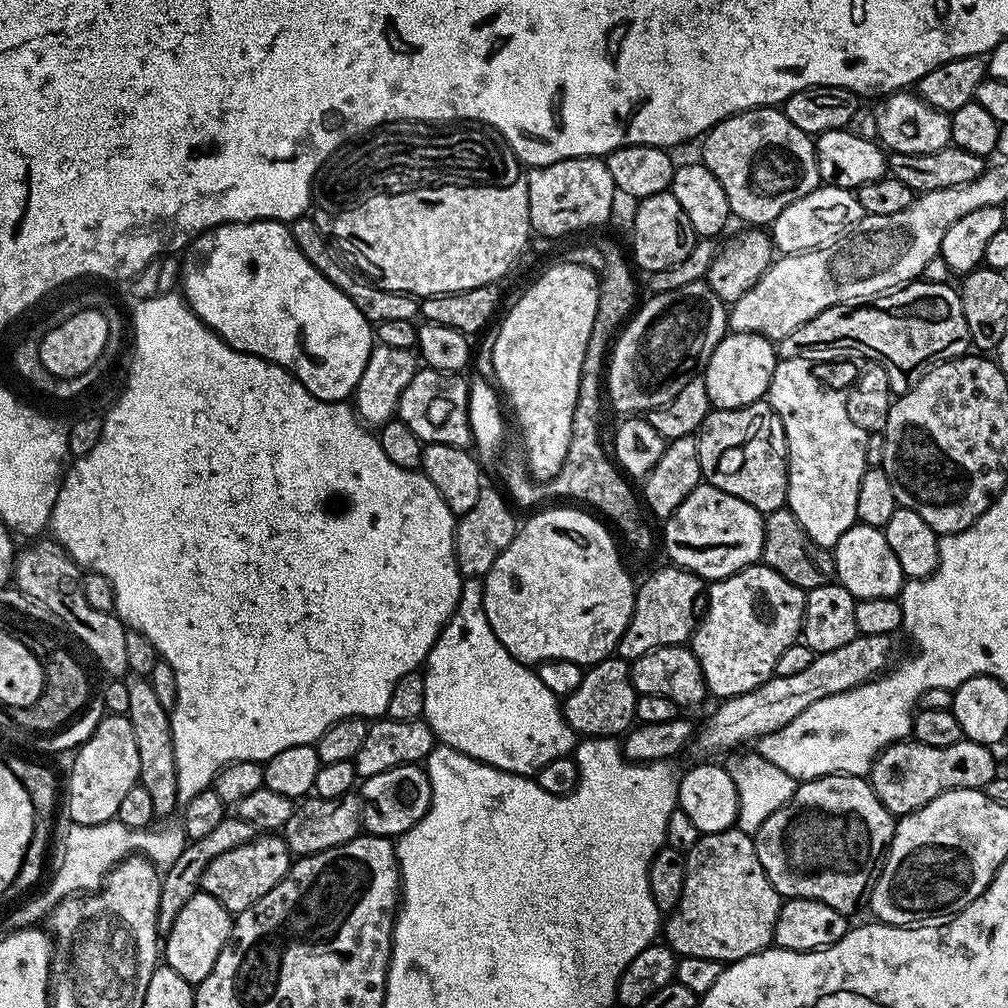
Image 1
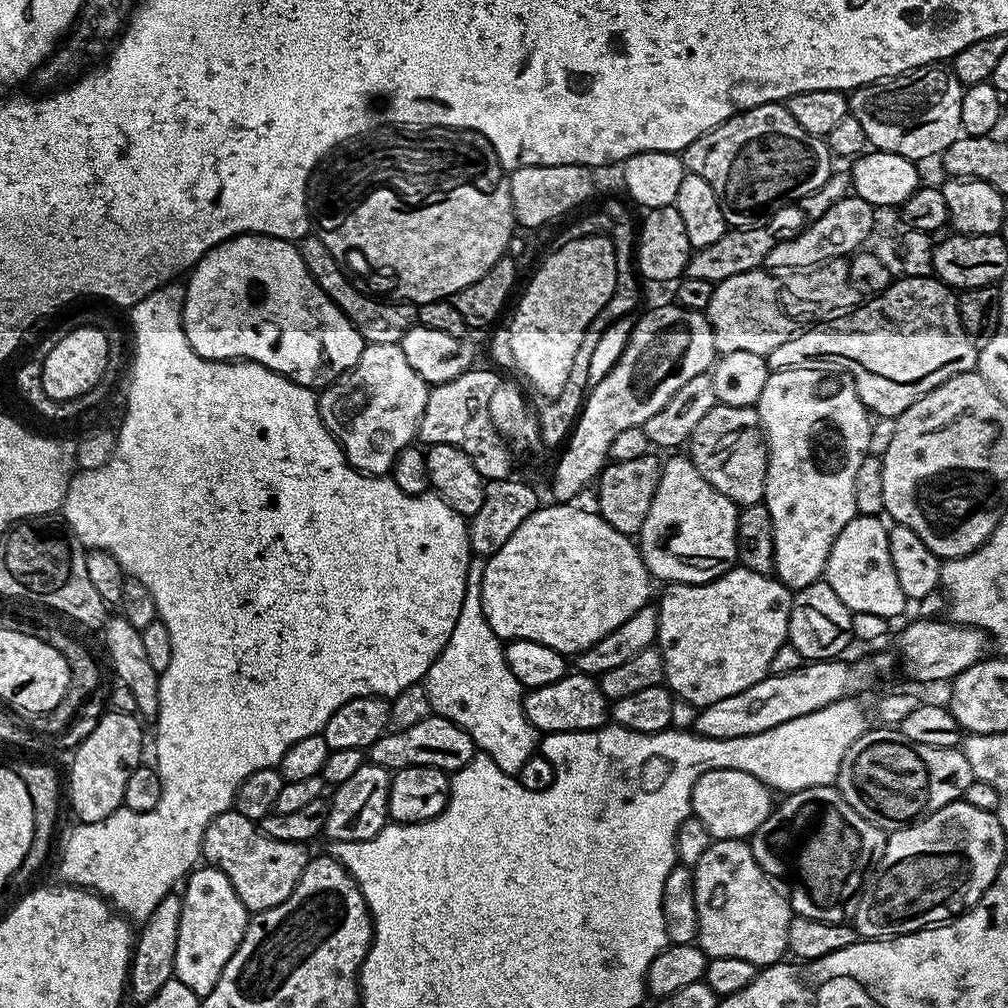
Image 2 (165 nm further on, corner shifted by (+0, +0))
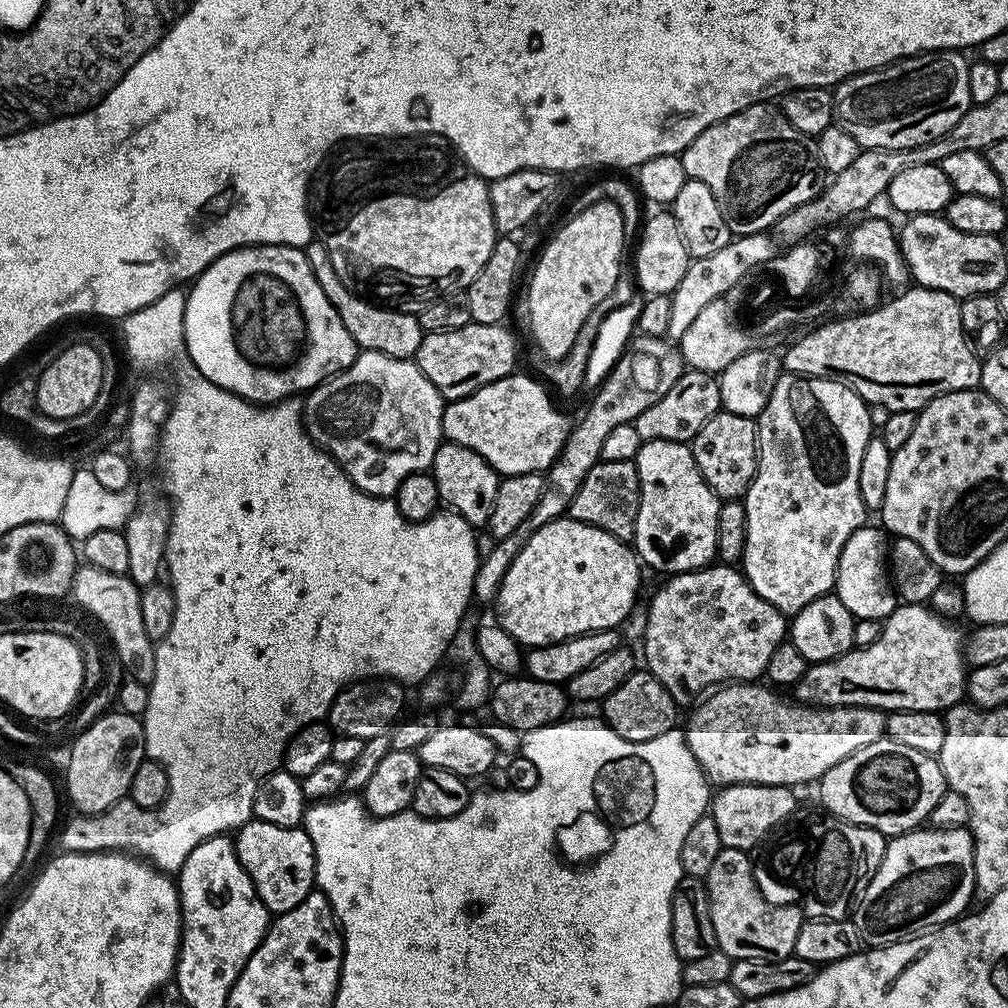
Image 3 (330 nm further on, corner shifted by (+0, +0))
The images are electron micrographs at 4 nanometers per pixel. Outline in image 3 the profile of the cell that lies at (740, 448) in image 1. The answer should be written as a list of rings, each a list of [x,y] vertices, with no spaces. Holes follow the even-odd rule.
[[[723,410],[716,412],[714,418],[710,418],[710,422],[706,422],[706,426],[702,426],[702,430],[698,430],[698,434],[690,441],[690,447],[702,478],[708,483],[715,496],[720,497],[721,501],[738,500],[743,497],[756,473],[758,424],[753,417]]]

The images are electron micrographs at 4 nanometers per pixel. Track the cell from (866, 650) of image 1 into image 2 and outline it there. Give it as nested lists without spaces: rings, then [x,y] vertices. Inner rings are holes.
[[[951,619],[945,620],[912,620],[896,636],[896,652],[900,655],[900,664],[912,680],[920,684],[936,684],[939,680],[951,682],[962,670],[970,670],[979,660],[985,659],[990,652],[990,637],[987,632],[969,624],[957,624]]]

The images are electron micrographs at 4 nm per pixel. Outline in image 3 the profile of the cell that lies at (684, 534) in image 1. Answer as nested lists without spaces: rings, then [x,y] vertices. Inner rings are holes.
[[[645,440],[635,458],[640,483],[634,551],[645,565],[663,574],[694,572],[717,559],[721,499],[702,478],[688,444]]]

